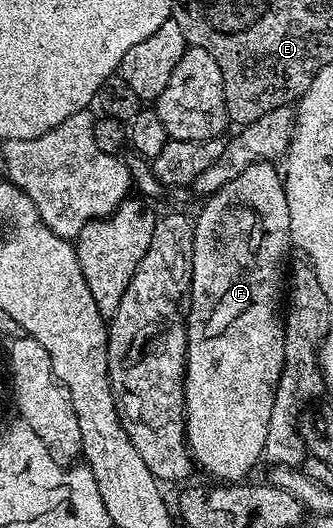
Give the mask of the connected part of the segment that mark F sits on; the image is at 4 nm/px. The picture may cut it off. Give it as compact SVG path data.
M256 162L235 180L227 180L219 192L208 195L204 199L205 207L201 215L196 215L193 224L193 279L189 285L187 303L187 356L185 357L185 441L189 443L189 453L198 467L201 466L210 474L210 479L221 484L237 484L253 470L253 465L262 461L267 440L267 420L271 420L273 396L277 392L277 381L281 379L281 369L285 366L285 324L283 321L283 274L285 257L291 251L291 216L287 212L287 196L280 169L276 170L273 162Z

